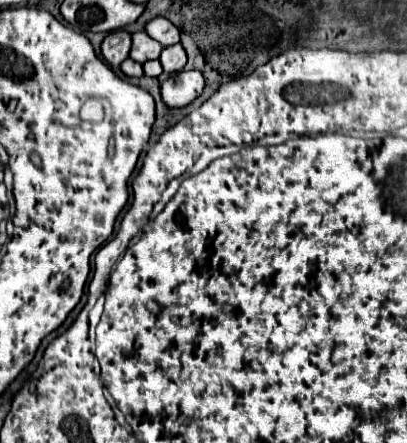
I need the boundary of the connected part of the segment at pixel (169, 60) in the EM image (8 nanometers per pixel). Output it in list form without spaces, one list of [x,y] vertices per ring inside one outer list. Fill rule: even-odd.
[[[176,43],[172,47],[162,49],[160,63],[162,63],[162,67],[164,67],[166,73],[178,73],[178,71],[182,71],[184,65],[186,65],[186,51],[184,51],[184,47],[180,43]]]

